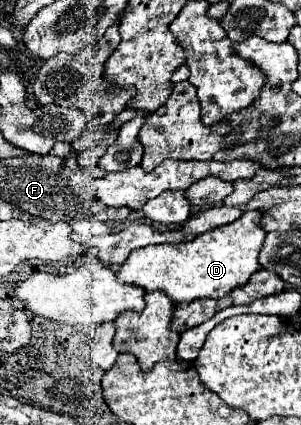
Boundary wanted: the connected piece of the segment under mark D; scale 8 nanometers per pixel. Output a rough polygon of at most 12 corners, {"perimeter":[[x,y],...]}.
{"perimeter":[[264,213],[136,249],[116,277],[174,303],[222,299],[260,269]]}

